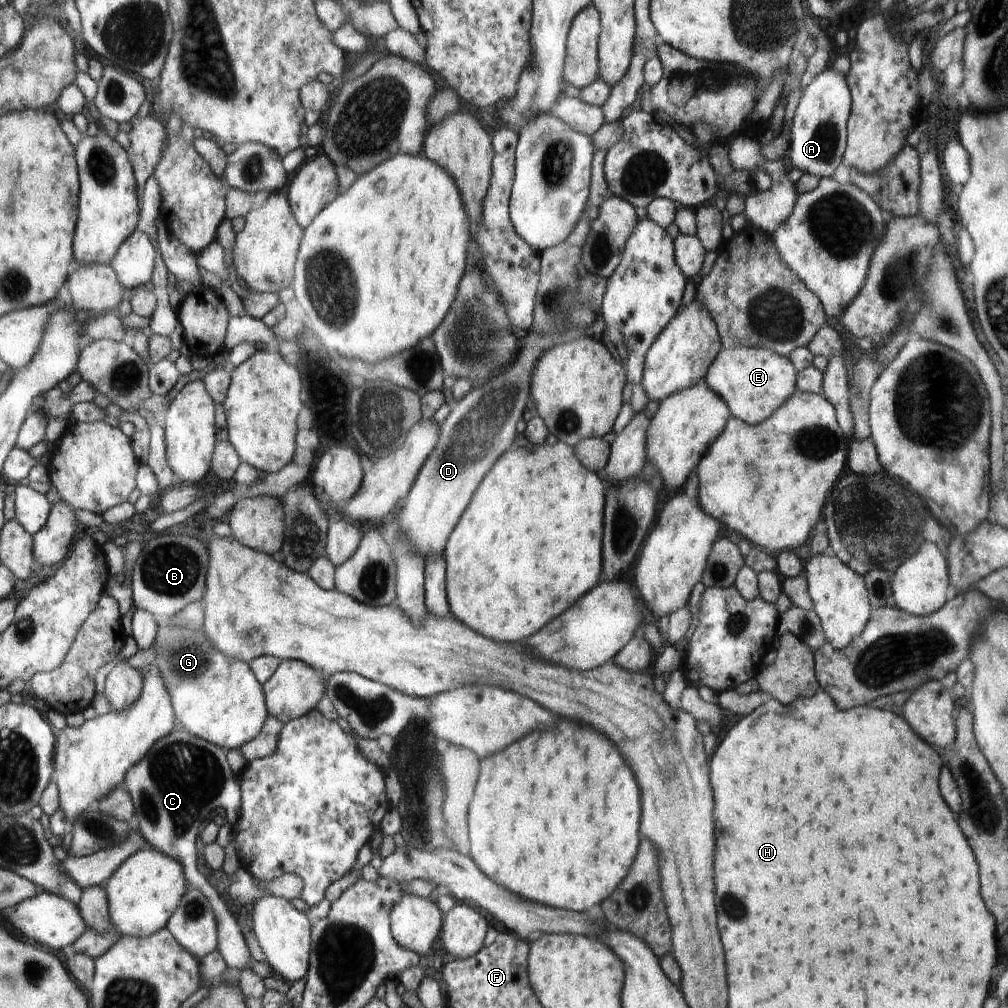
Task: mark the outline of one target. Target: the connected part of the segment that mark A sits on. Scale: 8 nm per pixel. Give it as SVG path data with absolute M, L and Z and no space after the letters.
M833 68L814 77L801 92L790 127L791 141L786 152L788 166L818 177L831 177L838 164L844 160L848 146L848 122L852 109L852 96L845 77Z

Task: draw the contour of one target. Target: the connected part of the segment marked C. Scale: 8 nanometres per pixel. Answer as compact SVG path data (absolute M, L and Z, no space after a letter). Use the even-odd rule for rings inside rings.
M183 728L180 731L174 730L164 739L158 740L141 763L130 768L123 786L127 788L136 806L138 831L146 845L180 862L186 872L188 885L192 884L194 888L201 890L210 900L218 919L218 952L228 968L238 973L246 968L252 969L252 972L263 979L271 976L267 962L256 961L250 955L238 922L226 907L224 899L196 868L198 828L210 816L210 812L224 808L226 820L232 826L241 816L239 781L228 765L226 751L217 744L195 737Z

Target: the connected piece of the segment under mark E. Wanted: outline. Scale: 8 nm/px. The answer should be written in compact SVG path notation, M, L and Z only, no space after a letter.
M741 346L723 349L710 366L704 382L725 401L736 418L746 420L746 424L758 424L786 404L794 392L797 376L789 357L770 349Z

